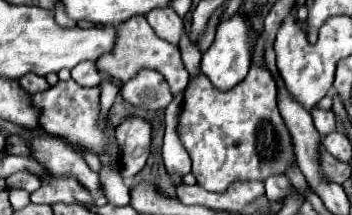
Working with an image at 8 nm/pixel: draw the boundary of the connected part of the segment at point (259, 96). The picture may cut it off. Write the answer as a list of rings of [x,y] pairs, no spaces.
[[[252,64],[248,76],[226,92],[220,92],[212,86],[212,82],[200,74],[190,80],[186,88],[184,112],[180,116],[180,140],[192,158],[192,174],[196,176],[198,184],[210,192],[224,192],[234,182],[244,180],[260,180],[264,182],[272,174],[286,174],[294,166],[294,146],[292,136],[282,122],[282,116],[276,106],[276,84],[272,74],[264,70],[260,64]]]

